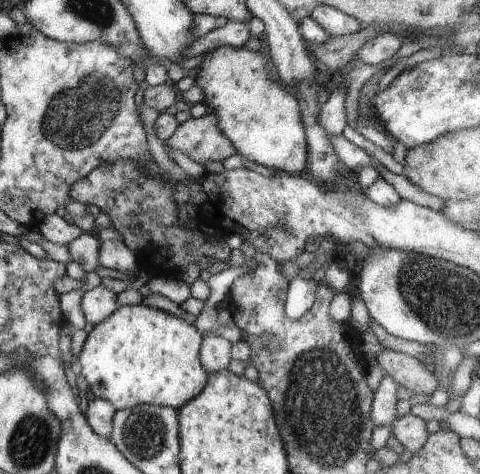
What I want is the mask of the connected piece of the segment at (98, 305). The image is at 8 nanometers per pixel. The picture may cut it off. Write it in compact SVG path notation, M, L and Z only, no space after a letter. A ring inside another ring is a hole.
M102 284L87 291L82 298L82 311L86 321L98 325L110 317L119 307L118 295Z

